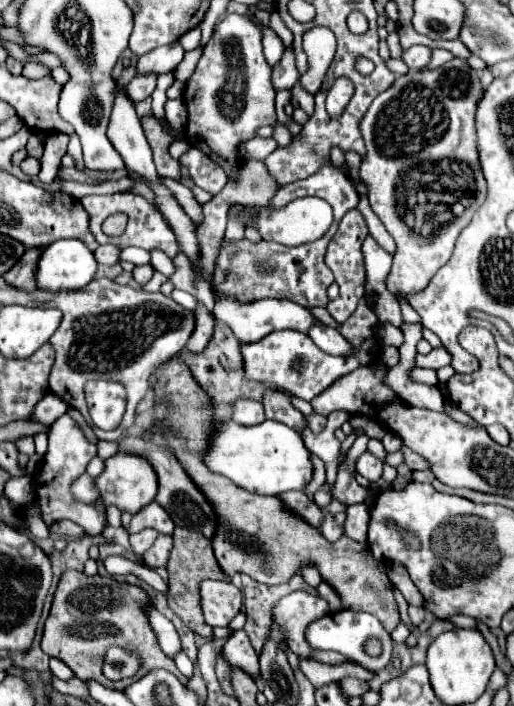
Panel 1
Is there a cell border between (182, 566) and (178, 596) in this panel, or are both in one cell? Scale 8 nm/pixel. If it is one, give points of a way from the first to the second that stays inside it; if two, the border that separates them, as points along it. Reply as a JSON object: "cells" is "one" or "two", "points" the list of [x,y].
{"cells":"one","points":[[176,581]]}

